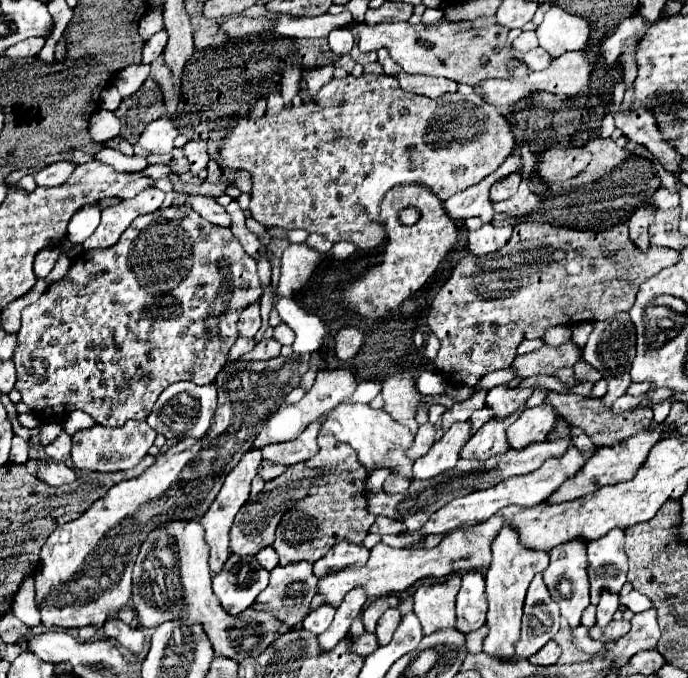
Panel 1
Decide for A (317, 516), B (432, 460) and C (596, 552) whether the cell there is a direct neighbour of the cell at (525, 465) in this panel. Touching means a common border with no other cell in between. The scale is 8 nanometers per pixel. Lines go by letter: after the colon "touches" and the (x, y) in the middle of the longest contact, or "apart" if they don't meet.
A: touches (363, 495)
B: touches (438, 474)
C: apart

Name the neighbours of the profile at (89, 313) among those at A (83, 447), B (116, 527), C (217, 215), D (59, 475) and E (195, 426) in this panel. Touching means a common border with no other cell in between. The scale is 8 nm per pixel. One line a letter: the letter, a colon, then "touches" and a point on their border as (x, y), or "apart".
A: touches (122, 424)
B: touches (217, 373)
C: touches (205, 218)
D: apart
E: touches (171, 384)

